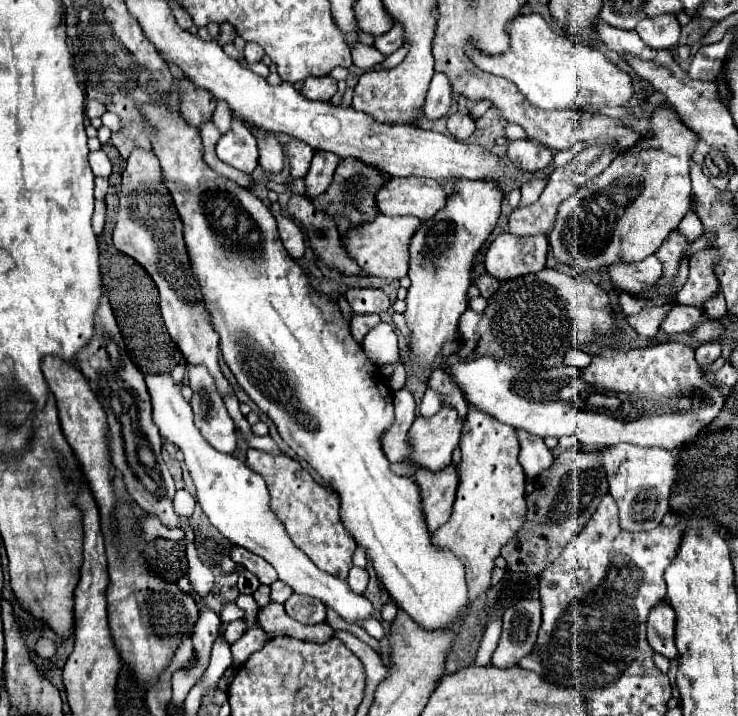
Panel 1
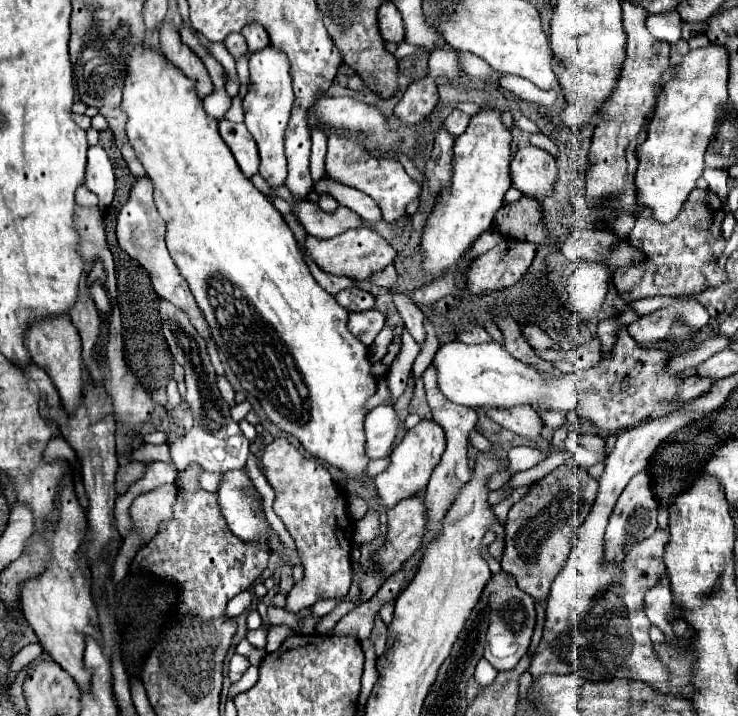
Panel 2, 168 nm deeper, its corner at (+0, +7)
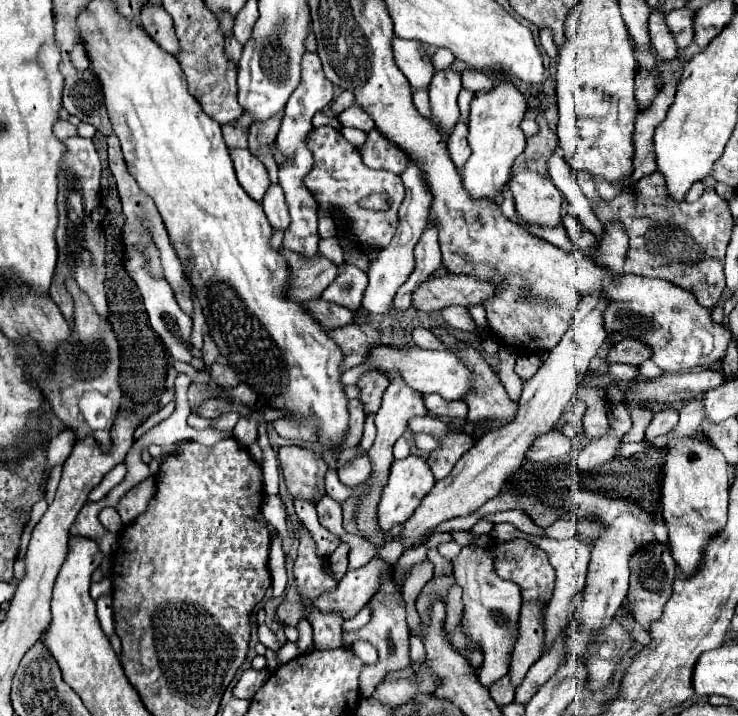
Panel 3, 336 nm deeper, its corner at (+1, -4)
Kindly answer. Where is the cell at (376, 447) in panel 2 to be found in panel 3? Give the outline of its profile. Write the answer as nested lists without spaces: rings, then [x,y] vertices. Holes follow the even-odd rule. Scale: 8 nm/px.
[[[368,453],[356,455],[352,461],[348,461],[344,467],[338,469],[340,481],[350,485],[350,487],[356,487],[356,485],[364,483],[370,477],[370,473],[372,473],[372,463],[370,463]]]

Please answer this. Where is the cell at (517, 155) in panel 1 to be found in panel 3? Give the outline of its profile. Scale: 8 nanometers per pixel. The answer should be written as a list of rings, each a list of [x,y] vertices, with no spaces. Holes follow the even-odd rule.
[[[520,169],[510,179],[510,191],[516,201],[520,219],[534,225],[558,225],[562,221],[560,205],[562,195],[550,177],[530,169]]]

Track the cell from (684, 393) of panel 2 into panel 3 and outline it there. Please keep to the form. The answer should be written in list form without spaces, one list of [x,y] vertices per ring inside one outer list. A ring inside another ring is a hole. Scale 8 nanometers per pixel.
[[[664,409],[664,411],[658,411],[652,419],[652,423],[648,425],[646,429],[646,441],[650,441],[652,437],[656,435],[664,435],[668,431],[672,431],[678,423],[678,411],[676,409]]]

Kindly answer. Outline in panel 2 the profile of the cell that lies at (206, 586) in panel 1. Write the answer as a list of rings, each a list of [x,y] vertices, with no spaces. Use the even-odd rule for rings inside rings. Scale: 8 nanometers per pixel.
[[[245,590],[231,599],[226,608],[225,616],[232,618],[247,610],[252,602],[252,594]]]

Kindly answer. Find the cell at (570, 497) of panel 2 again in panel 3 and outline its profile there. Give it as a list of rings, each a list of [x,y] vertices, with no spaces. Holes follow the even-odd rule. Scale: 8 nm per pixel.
[[[526,601],[522,603],[520,613],[520,637],[516,641],[514,653],[512,653],[512,665],[510,665],[510,683],[516,689],[524,677],[526,671],[540,659],[544,651],[544,637],[546,637],[546,617],[544,617],[546,601]]]

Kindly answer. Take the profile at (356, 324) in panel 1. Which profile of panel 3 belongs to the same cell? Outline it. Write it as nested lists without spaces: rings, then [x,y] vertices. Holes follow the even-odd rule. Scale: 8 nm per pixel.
[[[352,323],[348,327],[332,329],[328,331],[328,335],[332,335],[336,343],[340,343],[340,349],[346,355],[344,369],[364,363],[370,351],[382,343],[378,329],[374,329],[370,323]]]

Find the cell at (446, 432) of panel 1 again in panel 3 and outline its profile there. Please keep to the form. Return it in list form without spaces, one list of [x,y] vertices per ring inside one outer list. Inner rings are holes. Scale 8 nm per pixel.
[[[408,455],[406,459],[394,461],[390,467],[390,475],[388,475],[388,483],[382,489],[380,495],[380,503],[378,503],[378,523],[382,531],[388,531],[392,525],[396,523],[406,523],[412,513],[418,509],[420,501],[430,493],[430,489],[434,487],[434,475],[430,471],[428,459],[420,457],[420,455]]]

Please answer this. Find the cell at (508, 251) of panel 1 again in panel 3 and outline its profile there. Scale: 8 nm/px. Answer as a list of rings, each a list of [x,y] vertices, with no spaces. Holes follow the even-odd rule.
[[[454,275],[432,277],[422,283],[412,295],[412,305],[422,311],[440,311],[452,305],[472,307],[496,295],[496,283],[482,281],[476,275]]]

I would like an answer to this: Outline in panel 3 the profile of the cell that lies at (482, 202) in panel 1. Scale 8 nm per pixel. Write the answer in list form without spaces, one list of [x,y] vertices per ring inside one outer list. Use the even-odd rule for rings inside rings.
[[[496,81],[494,89],[490,93],[476,93],[470,105],[470,135],[468,143],[472,149],[470,159],[460,171],[462,185],[466,193],[478,201],[478,199],[488,199],[488,201],[498,201],[502,191],[506,189],[510,175],[512,175],[512,165],[516,157],[524,151],[526,137],[520,131],[520,121],[526,111],[526,101],[522,93],[508,81]]]

